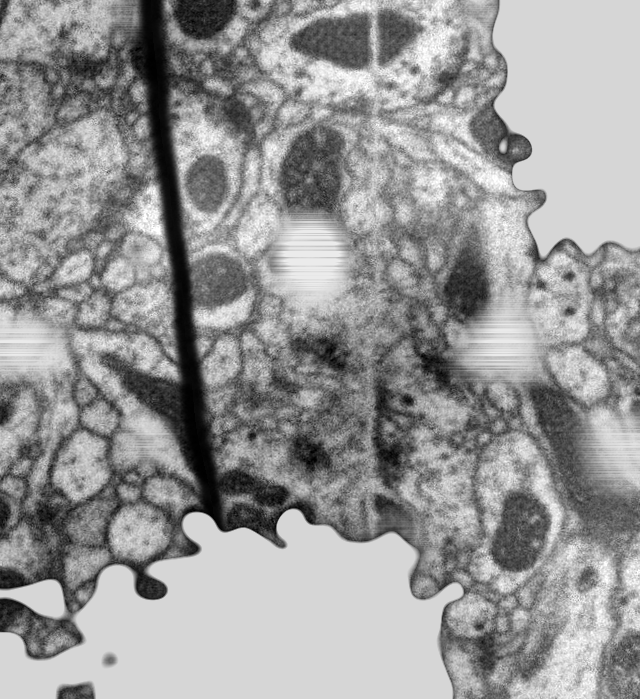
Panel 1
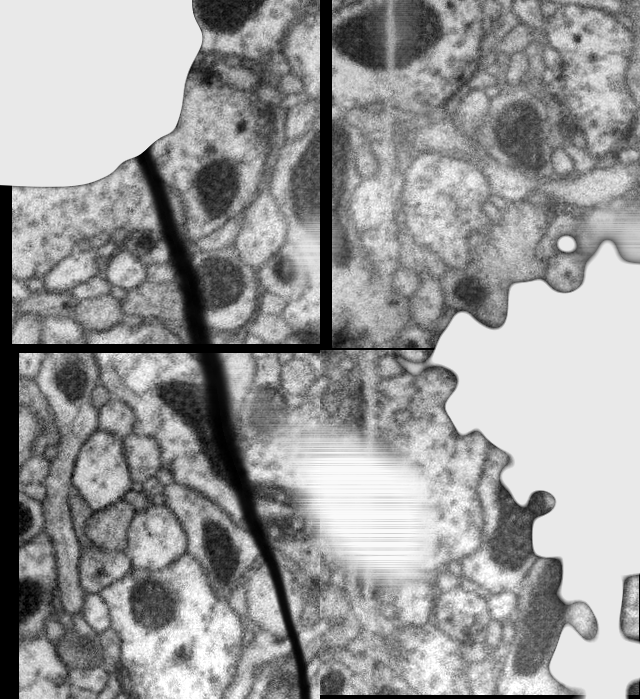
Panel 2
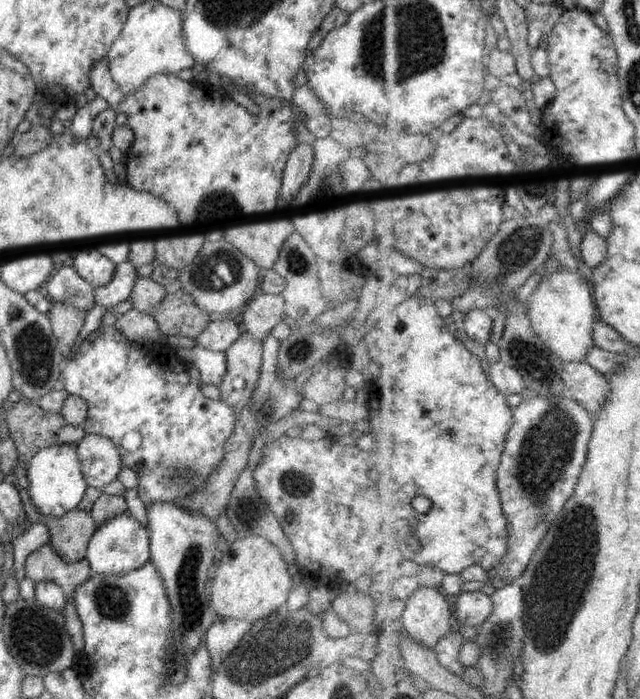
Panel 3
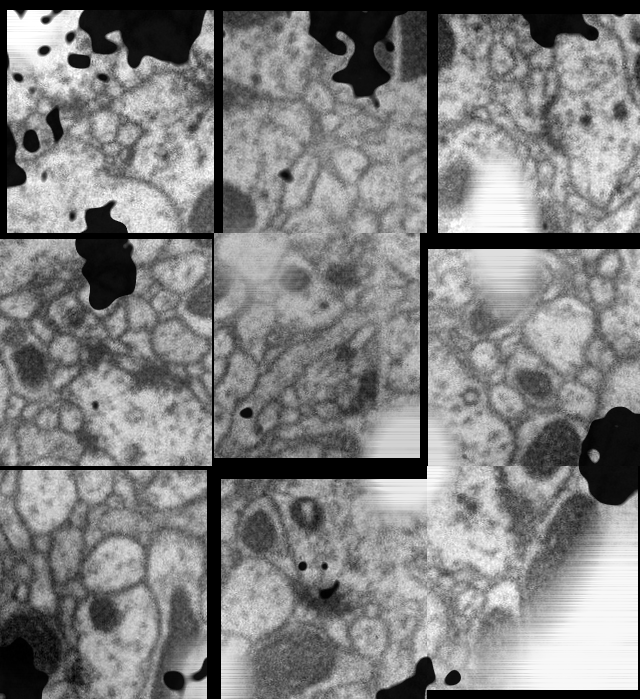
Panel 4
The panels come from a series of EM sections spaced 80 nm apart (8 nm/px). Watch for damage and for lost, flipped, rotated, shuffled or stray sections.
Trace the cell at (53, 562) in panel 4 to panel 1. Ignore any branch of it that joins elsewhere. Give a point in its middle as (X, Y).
(85, 524)

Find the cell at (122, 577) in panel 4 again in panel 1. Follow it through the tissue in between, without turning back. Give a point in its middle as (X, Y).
(137, 532)

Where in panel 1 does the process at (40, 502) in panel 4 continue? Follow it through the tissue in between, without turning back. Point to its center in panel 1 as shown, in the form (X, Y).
(80, 470)

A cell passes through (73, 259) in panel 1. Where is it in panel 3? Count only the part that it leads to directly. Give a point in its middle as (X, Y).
(29, 270)

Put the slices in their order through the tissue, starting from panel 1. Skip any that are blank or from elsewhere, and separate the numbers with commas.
1, 2, 3, 4

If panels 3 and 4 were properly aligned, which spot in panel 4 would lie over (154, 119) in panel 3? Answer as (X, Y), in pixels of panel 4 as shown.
(158, 118)

